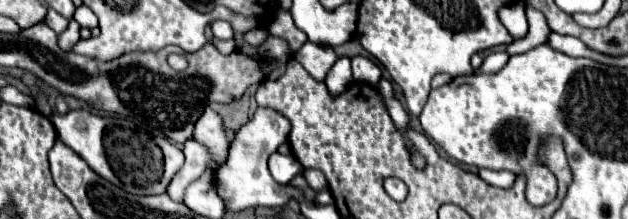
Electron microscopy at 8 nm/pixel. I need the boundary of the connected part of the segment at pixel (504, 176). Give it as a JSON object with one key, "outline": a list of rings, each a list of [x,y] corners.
{"outline":[[[480,170],[478,172],[480,178],[484,178],[488,184],[496,186],[496,188],[510,188],[516,180],[516,176],[512,172],[506,172],[506,170]]]}

